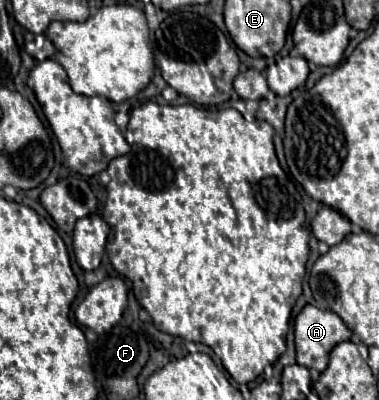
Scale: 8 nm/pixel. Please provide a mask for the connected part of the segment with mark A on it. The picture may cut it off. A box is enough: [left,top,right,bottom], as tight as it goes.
[294,305,352,371]

